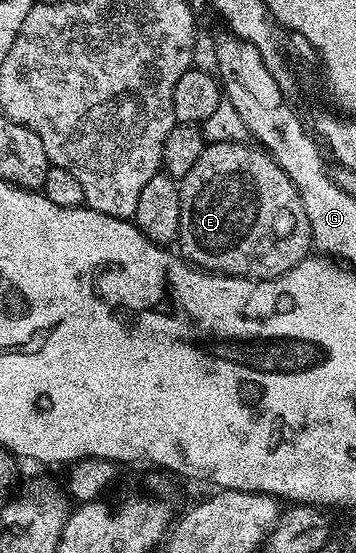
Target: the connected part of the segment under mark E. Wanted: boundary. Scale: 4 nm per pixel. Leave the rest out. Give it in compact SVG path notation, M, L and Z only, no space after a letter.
M249 142L206 143L199 162L179 182L179 230L175 244L184 259L206 272L270 280L310 255L313 235L299 190L268 152Z

